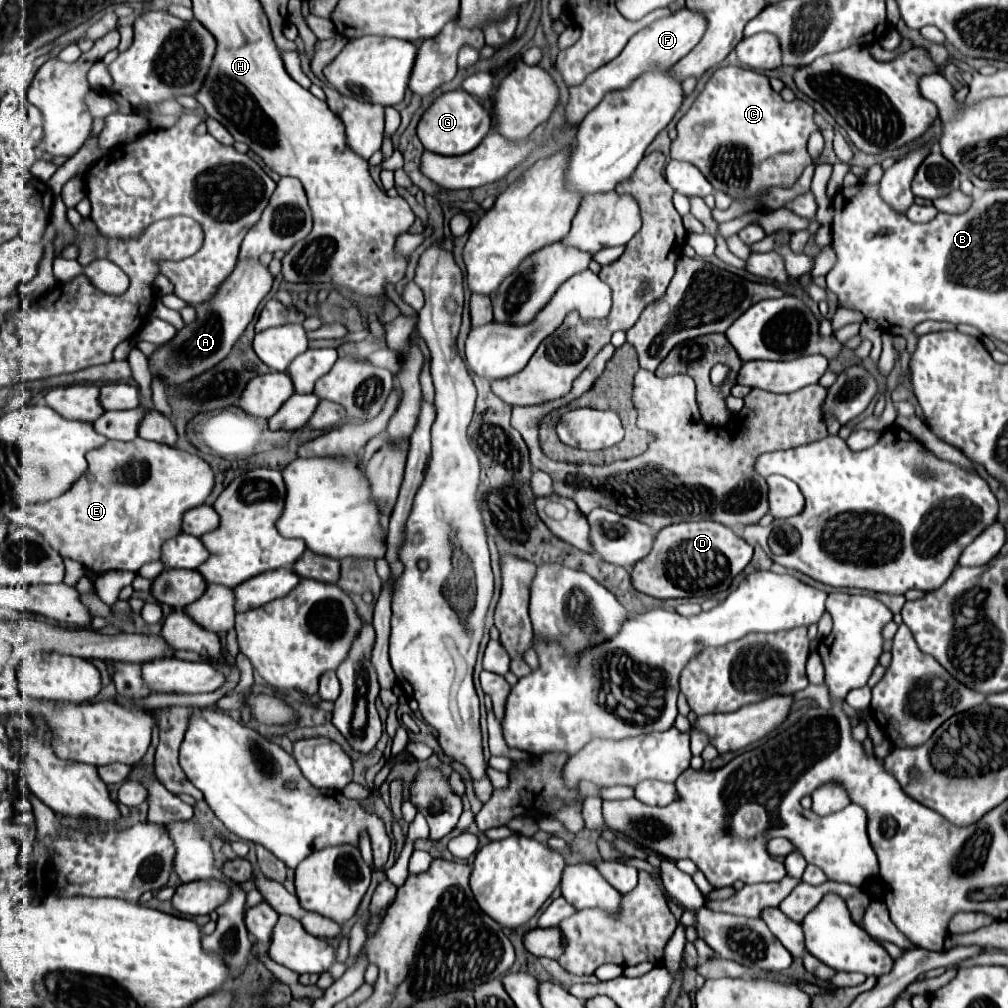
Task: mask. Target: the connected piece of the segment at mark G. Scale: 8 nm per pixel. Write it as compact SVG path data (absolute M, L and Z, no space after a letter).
M454 90L442 94L430 104L430 108L420 118L416 132L426 150L444 156L458 156L474 150L482 142L482 138L490 132L490 128L492 128L492 118L488 110L484 110L480 100L464 90Z

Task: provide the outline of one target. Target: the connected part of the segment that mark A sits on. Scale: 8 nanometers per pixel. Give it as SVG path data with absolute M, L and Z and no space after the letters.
M240 258L234 272L222 282L218 296L210 300L204 310L196 310L196 322L186 324L168 344L160 346L150 356L150 370L160 374L170 384L180 384L216 366L230 354L232 344L242 336L244 328L254 318L258 304L270 292L272 282L274 278L270 270L262 266L258 258Z

